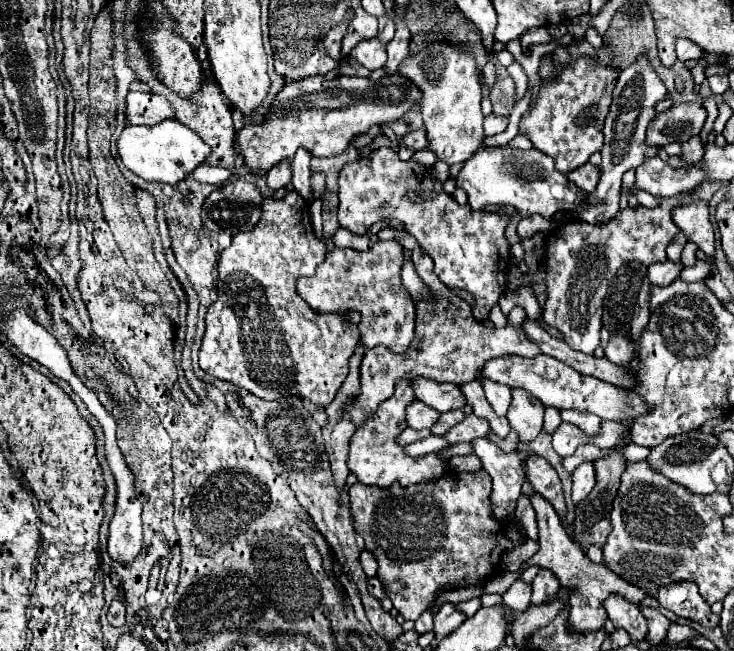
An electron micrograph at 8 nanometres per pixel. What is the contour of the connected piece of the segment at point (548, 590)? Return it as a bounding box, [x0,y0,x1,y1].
[532,569,560,605]

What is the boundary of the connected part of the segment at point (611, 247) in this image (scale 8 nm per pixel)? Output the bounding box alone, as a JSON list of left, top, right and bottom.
[544,189,696,353]

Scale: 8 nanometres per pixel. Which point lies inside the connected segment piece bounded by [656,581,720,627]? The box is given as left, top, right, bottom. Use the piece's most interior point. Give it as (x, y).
(682, 597)

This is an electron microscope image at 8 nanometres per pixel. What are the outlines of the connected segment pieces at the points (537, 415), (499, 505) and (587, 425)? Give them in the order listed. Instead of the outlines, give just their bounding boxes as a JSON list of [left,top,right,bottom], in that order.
[[508,389,544,443],[470,437,533,521],[562,411,600,435]]

